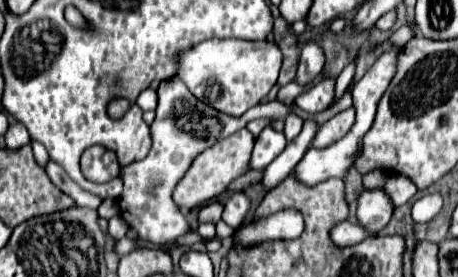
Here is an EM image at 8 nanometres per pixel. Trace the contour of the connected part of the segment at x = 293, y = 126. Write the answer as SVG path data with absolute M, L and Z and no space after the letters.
M287 115L285 117L283 133L285 133L287 141L293 141L301 133L301 129L303 129L303 119L301 117L297 117L297 115Z

